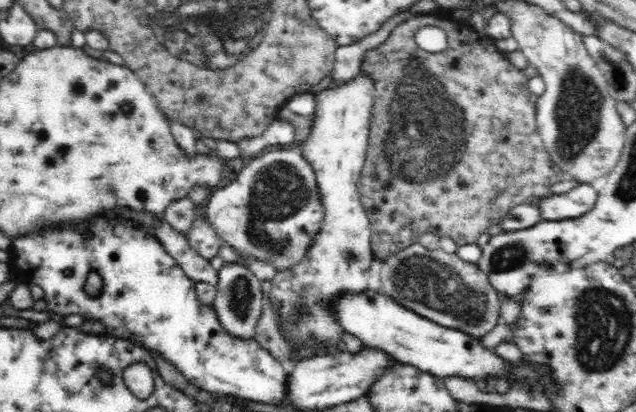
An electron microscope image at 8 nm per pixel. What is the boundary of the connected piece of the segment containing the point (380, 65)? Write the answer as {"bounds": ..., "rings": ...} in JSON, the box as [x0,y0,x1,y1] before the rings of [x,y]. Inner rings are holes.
{"bounds":[358,16,565,260],"rings":[[[434,16],[413,17],[405,24],[399,23],[389,34],[389,38],[377,48],[366,50],[362,56],[360,70],[371,77],[374,84],[374,101],[372,106],[372,118],[370,123],[370,135],[367,161],[364,163],[358,190],[360,200],[366,208],[367,217],[370,220],[370,232],[374,256],[379,260],[385,260],[390,252],[399,252],[404,247],[418,243],[418,239],[424,233],[433,233],[439,237],[451,237],[457,245],[476,243],[478,237],[487,231],[491,224],[498,224],[505,218],[510,208],[527,202],[537,205],[552,194],[549,187],[561,181],[565,176],[561,170],[550,160],[550,153],[542,144],[536,130],[536,105],[534,96],[527,85],[529,77],[523,74],[521,69],[515,67],[501,51],[491,42],[488,36],[477,33],[473,28],[458,22],[458,20],[443,19]],[[423,24],[441,27],[448,37],[447,50],[438,53],[429,53],[421,50],[414,40],[417,26]]]}

